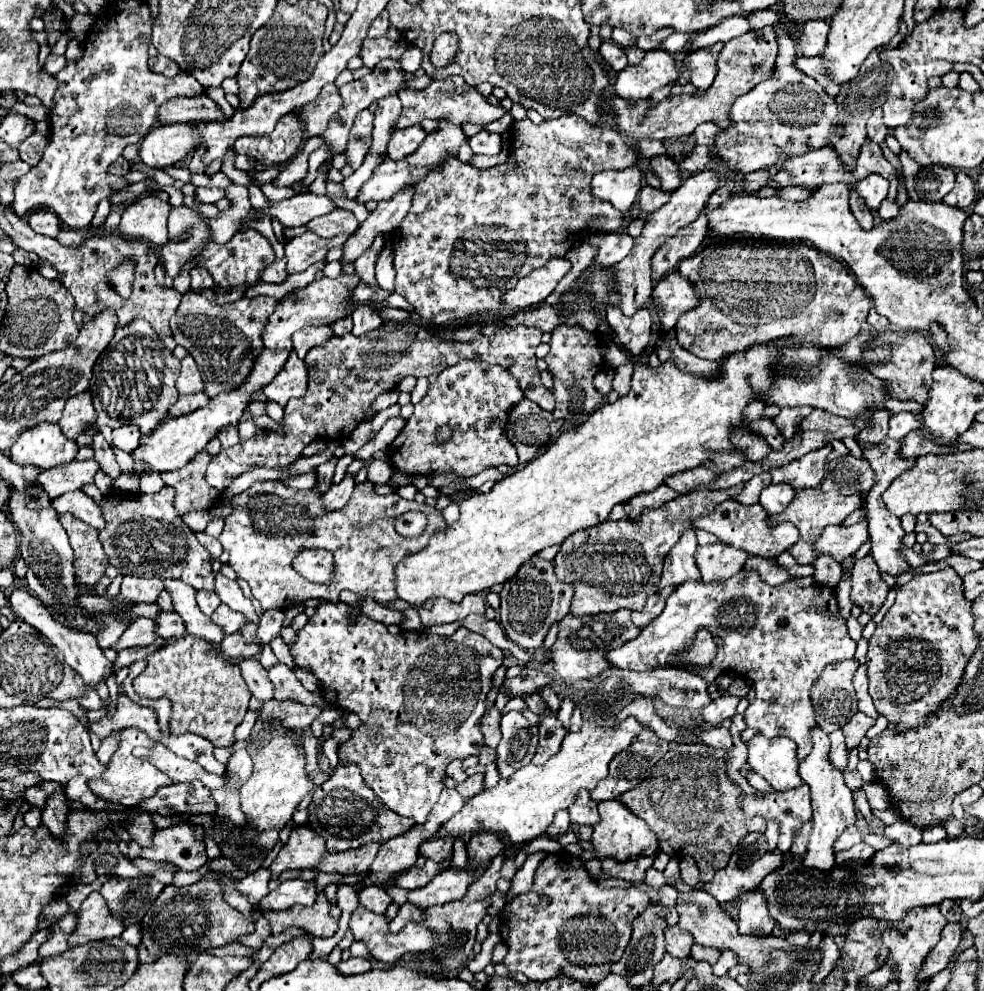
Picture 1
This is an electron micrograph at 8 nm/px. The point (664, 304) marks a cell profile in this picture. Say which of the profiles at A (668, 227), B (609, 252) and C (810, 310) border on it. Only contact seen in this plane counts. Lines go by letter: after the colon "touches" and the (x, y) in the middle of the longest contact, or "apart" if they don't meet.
A: touches (650, 295)
B: apart
C: touches (691, 307)

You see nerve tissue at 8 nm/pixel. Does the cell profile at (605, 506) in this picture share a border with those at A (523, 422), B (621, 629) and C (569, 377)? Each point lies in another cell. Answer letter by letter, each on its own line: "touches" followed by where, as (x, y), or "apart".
A: touches (539, 453)
B: apart
C: touches (592, 412)

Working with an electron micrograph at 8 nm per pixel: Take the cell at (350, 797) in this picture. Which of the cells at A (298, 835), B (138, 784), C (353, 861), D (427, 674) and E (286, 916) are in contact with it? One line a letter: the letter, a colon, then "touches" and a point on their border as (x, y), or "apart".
A: touches (316, 832)
B: apart
C: touches (363, 845)
D: touches (376, 794)
E: apart

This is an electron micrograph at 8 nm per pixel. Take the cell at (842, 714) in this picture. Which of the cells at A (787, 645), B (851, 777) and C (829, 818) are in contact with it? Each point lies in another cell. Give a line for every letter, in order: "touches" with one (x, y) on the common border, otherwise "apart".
A: touches (817, 681)
B: apart
C: touches (823, 730)

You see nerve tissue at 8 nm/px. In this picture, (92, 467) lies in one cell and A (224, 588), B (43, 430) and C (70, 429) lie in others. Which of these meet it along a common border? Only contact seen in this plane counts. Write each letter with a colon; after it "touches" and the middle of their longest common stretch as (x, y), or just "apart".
A: apart
B: touches (59, 465)
C: apart

